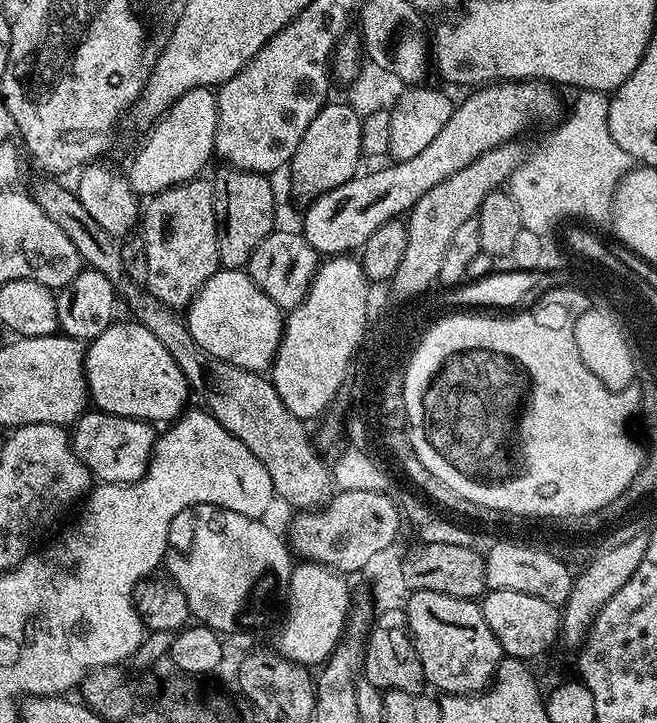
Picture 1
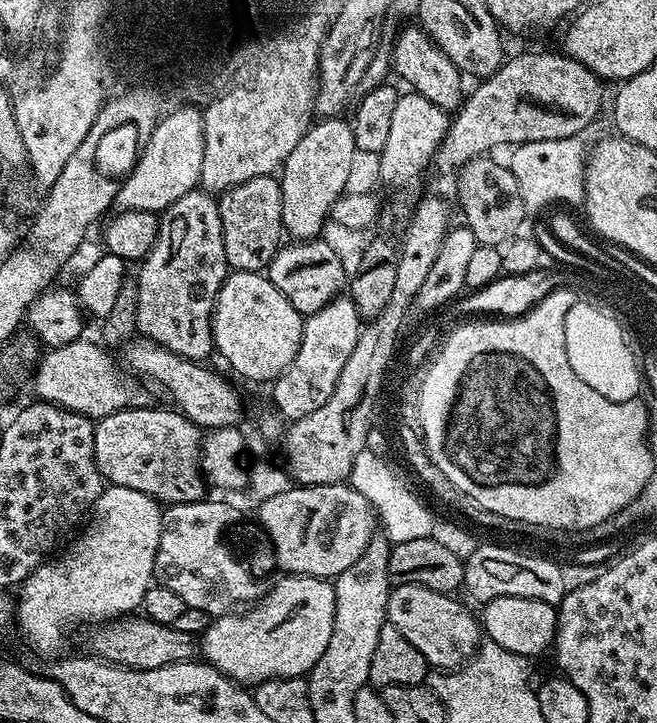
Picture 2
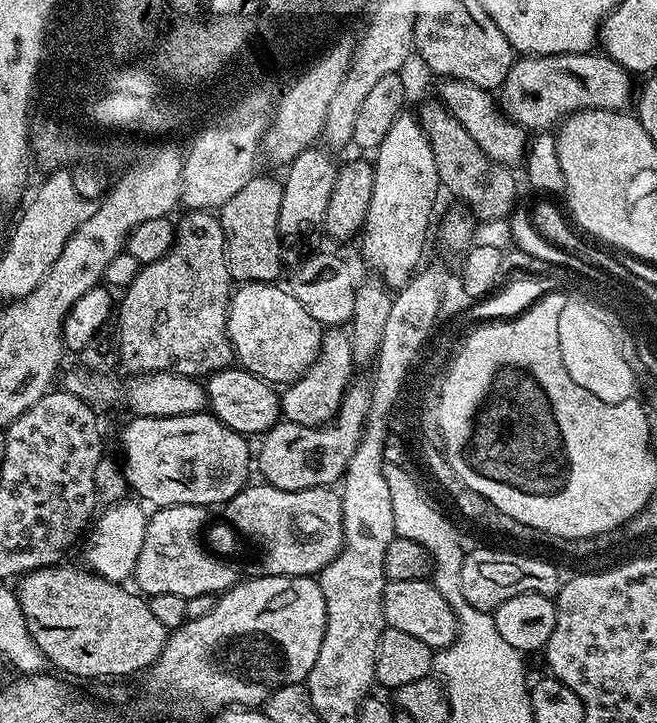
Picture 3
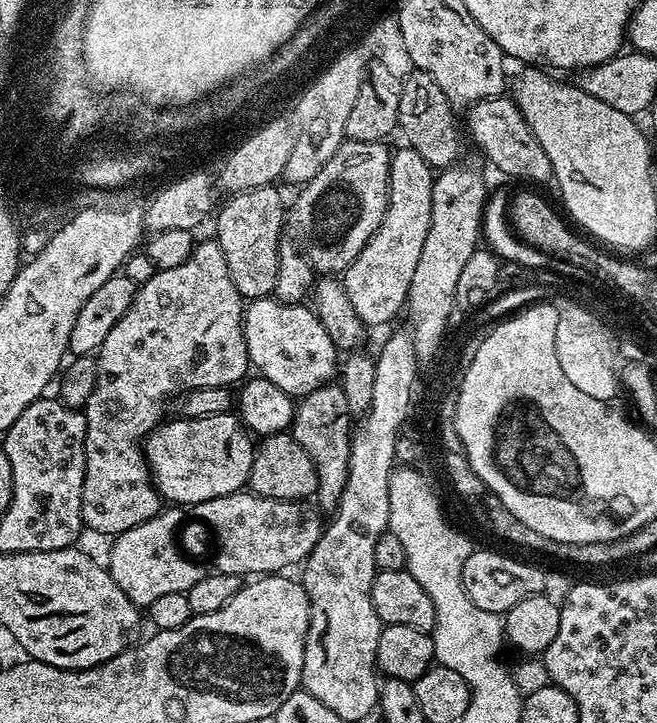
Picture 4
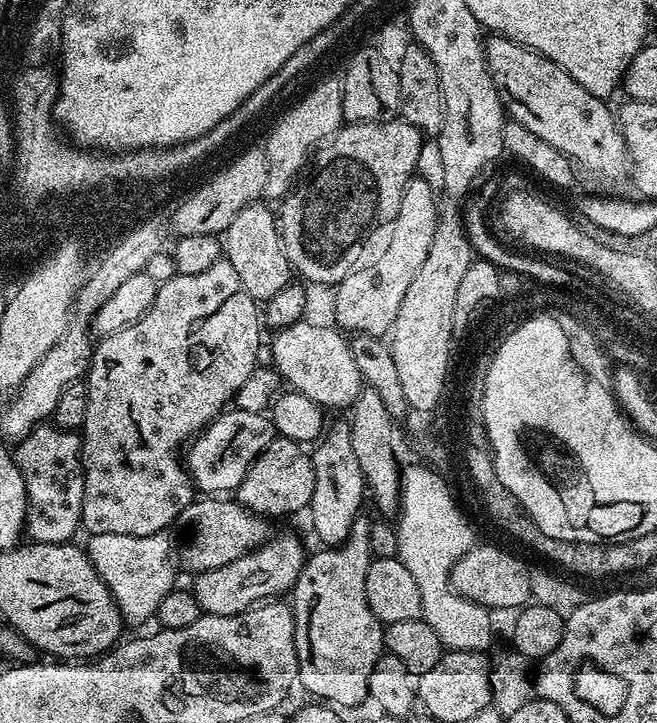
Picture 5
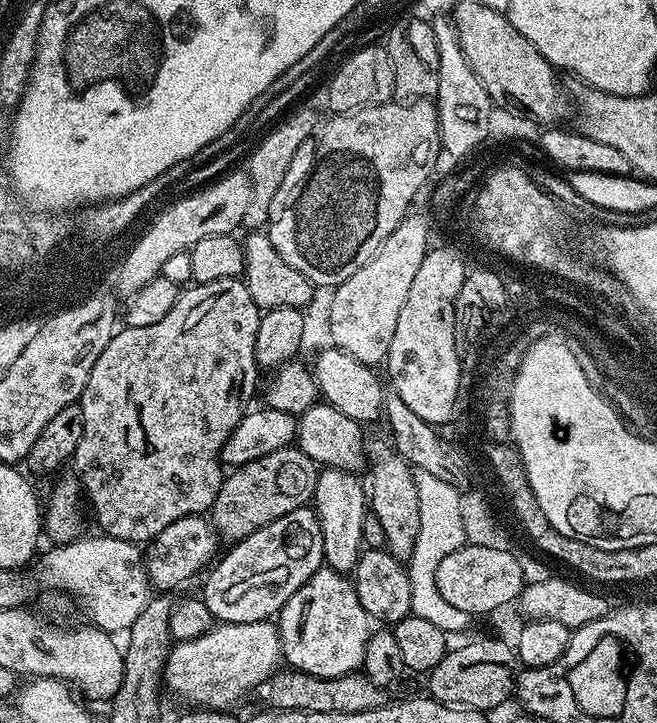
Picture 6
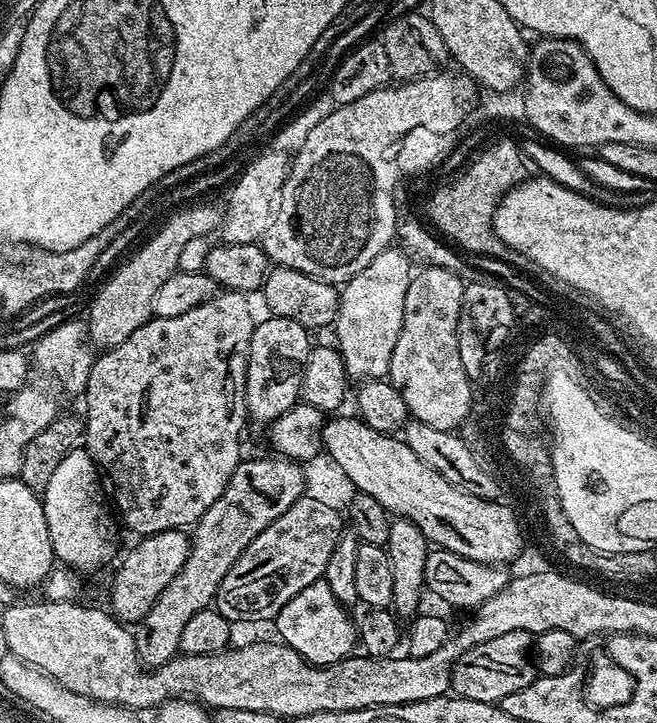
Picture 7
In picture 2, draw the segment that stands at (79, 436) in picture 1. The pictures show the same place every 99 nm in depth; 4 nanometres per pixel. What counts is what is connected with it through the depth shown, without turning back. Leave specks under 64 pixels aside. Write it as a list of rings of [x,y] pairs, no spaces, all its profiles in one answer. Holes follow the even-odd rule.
[[[123,408],[95,421],[94,458],[98,470],[109,485],[138,490],[165,505],[205,499],[202,430],[180,412],[168,408]]]

